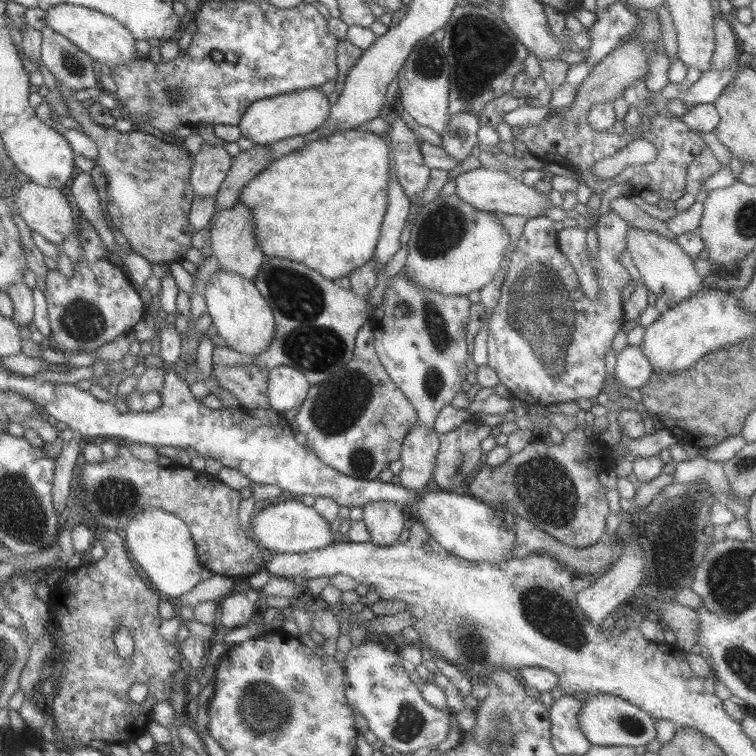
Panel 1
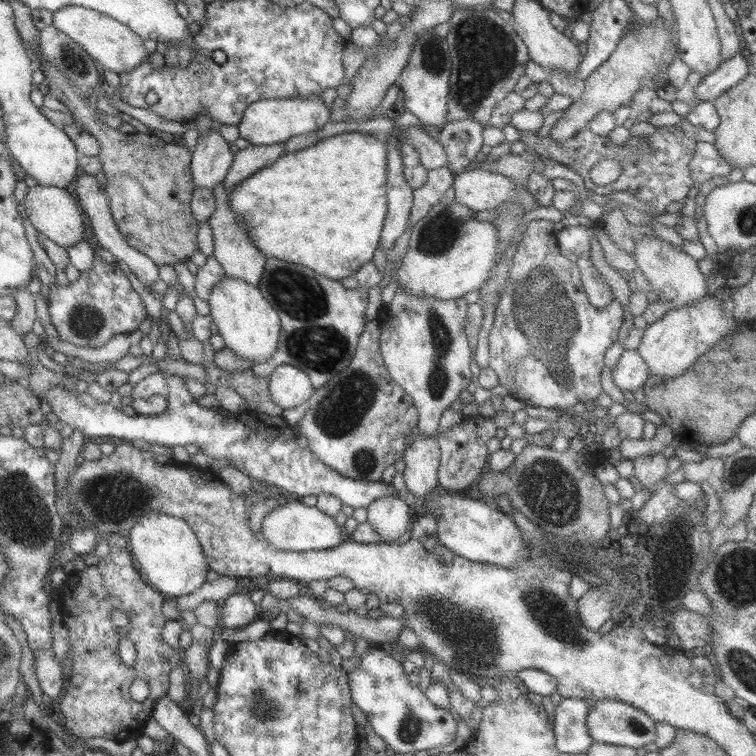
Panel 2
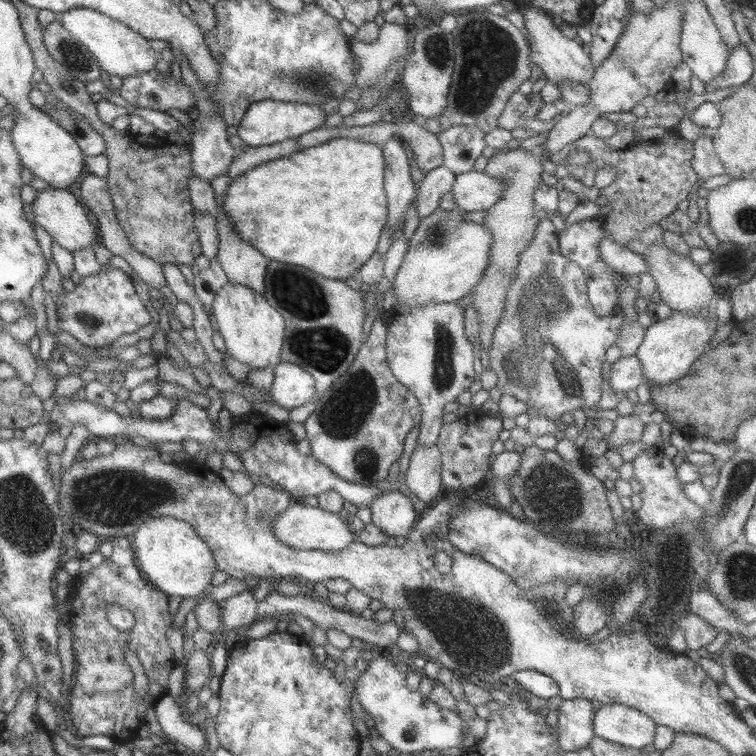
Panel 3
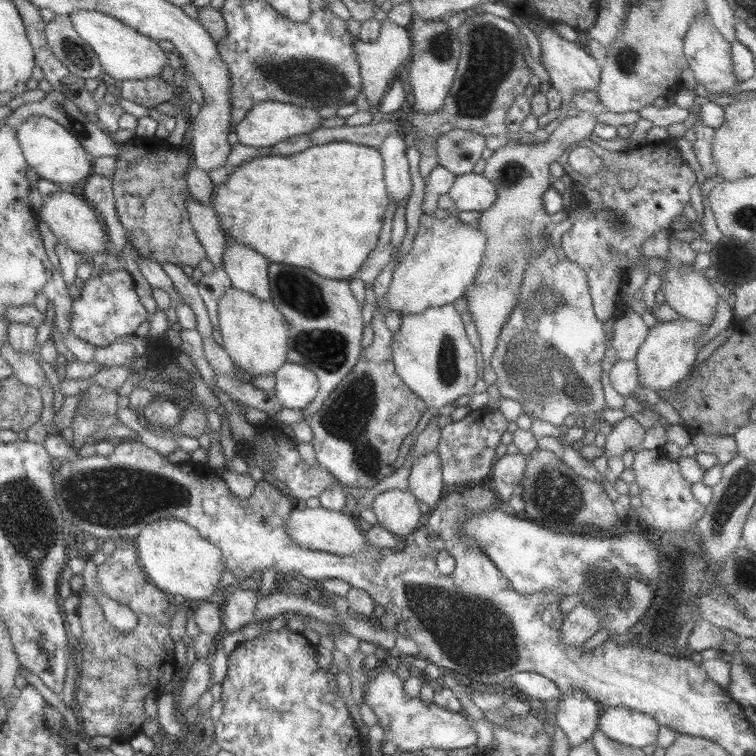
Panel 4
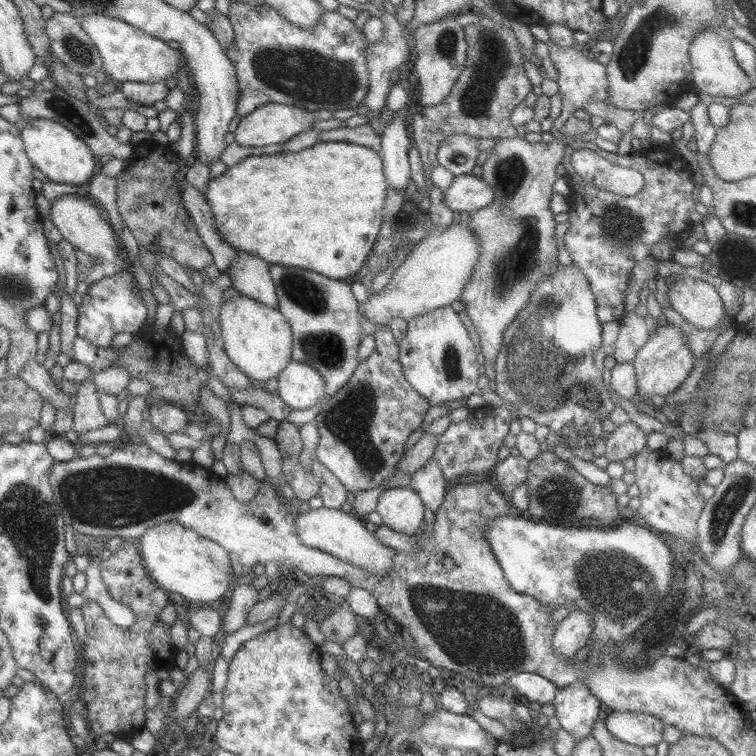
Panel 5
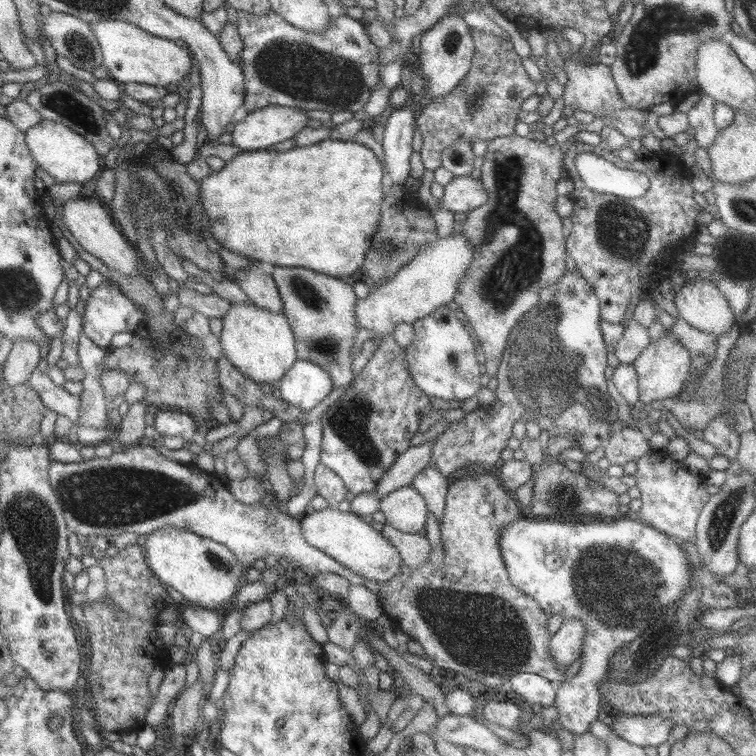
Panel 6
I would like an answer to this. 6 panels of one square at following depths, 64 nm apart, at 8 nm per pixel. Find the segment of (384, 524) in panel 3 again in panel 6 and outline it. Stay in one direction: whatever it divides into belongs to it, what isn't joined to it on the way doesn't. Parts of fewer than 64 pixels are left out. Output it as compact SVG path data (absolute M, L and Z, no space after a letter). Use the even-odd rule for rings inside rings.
M411 486L389 491L377 510L385 517L385 524L407 534L422 533L428 512L423 498Z

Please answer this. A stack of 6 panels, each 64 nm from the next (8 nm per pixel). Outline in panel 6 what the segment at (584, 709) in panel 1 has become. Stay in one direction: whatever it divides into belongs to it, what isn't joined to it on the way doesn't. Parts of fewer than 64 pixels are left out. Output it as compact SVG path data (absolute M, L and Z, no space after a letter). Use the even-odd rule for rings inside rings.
M619 713L609 724L619 737L635 746L657 747L669 737L673 722L657 715L624 715Z

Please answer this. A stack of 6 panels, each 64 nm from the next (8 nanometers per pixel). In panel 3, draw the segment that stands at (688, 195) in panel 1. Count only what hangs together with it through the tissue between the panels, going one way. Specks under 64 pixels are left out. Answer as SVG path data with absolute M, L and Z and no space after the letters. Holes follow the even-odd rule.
M704 129L701 135L692 143L692 157L690 160L691 168L696 174L696 178L705 181L711 176L721 176L723 163L717 159L712 148L712 131Z

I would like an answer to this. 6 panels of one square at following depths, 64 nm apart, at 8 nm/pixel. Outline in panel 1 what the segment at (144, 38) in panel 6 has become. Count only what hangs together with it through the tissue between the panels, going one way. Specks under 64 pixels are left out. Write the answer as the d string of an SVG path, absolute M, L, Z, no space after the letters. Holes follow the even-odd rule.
M57 4L45 9L43 22L45 22L45 27L51 28L57 34L61 34L63 38L67 38L69 42L73 43L73 46L77 46L79 50L82 50L89 58L96 60L99 64L112 67L135 59L135 54L133 54L135 38L119 22L98 13L96 10L82 6Z

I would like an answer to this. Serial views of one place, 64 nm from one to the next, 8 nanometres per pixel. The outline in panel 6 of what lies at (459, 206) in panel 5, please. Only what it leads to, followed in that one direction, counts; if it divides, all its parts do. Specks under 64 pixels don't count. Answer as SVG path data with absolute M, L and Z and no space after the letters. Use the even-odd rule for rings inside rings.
M467 176L453 177L443 186L439 204L452 213L473 210L487 200L487 191L479 179Z

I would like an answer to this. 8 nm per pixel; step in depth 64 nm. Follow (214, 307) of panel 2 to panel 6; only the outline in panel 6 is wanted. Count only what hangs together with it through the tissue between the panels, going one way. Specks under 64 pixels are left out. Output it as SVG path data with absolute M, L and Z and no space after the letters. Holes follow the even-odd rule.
M229 303L222 316L218 344L222 357L245 378L267 388L278 383L281 376L296 362L294 337L282 313L256 307L253 303Z

